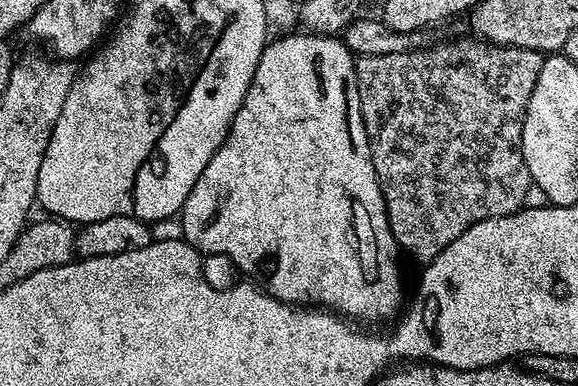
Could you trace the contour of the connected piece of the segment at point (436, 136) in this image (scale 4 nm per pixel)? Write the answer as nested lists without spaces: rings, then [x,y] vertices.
[[[474,36],[458,38],[455,42],[431,44],[425,49],[400,52],[394,55],[368,55],[359,57],[354,64],[356,84],[360,92],[360,108],[362,119],[366,125],[366,135],[370,141],[372,164],[376,168],[378,183],[386,201],[386,215],[392,236],[398,242],[399,251],[411,254],[418,264],[431,262],[456,236],[460,236],[472,224],[480,224],[480,220],[499,218],[515,214],[523,209],[526,193],[532,185],[530,173],[524,164],[522,155],[522,125],[528,108],[528,100],[532,100],[532,88],[538,79],[544,54],[528,48],[512,46],[496,46],[490,42],[481,41]]]

